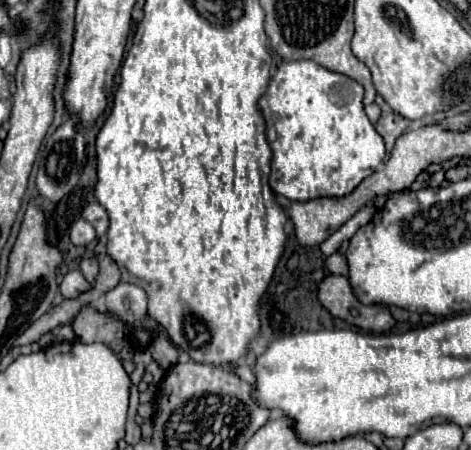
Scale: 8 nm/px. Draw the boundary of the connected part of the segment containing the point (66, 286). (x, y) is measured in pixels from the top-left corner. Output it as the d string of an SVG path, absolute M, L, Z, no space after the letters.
M80 270L68 272L60 284L60 292L64 298L78 298L82 292L88 292L90 288L92 284L80 274Z

